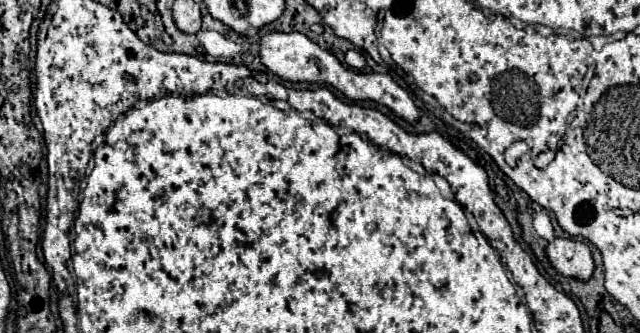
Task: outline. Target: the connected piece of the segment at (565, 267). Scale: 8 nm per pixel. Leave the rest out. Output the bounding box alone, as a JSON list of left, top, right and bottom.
[546,237,594,281]

